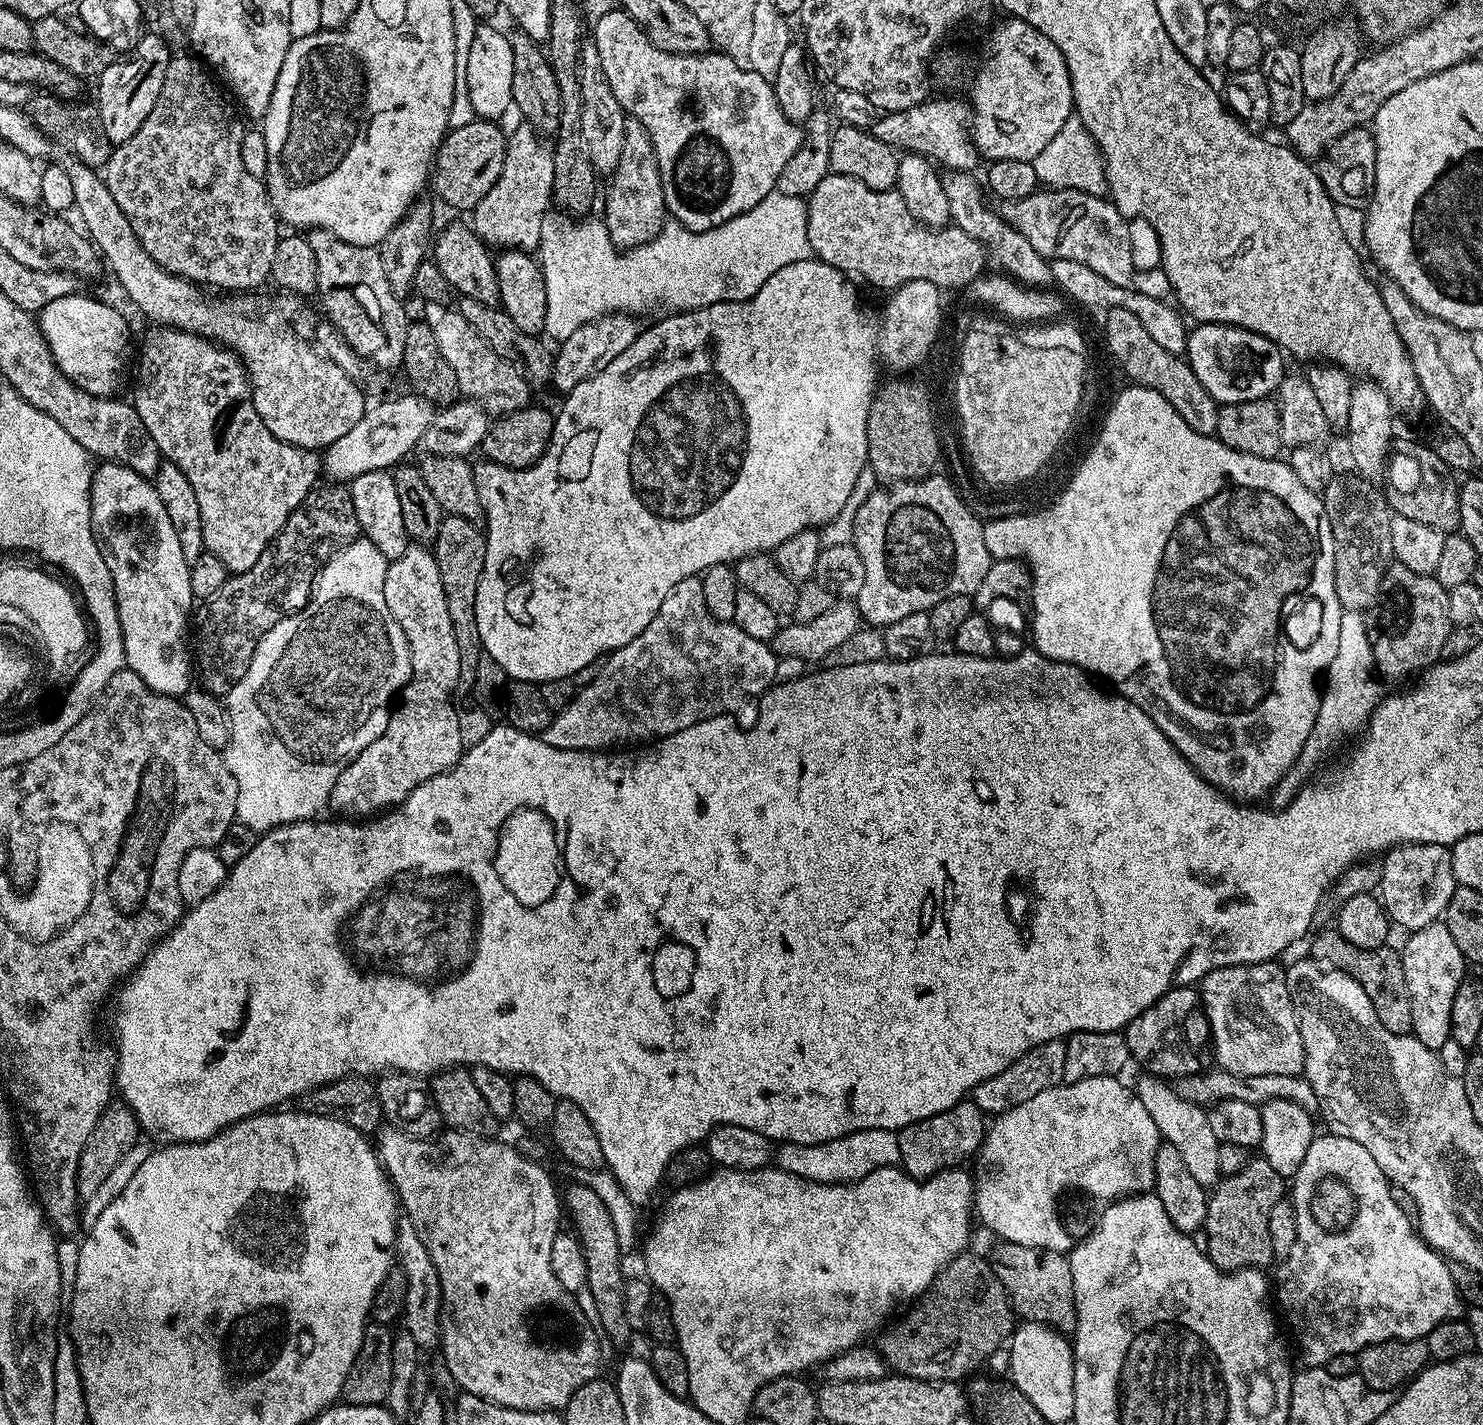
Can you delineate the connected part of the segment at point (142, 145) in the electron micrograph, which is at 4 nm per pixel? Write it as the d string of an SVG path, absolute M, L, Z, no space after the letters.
M173 55L169 59L166 66L166 78L162 78L162 94L158 94L158 102L154 102L154 110L150 110L150 114L146 114L146 122L142 122L142 126L138 126L138 130L131 138L126 138L126 142L113 147L112 156L105 162L102 175L111 196L114 197L114 202L118 202L122 214L126 214L126 222L130 222L130 230L134 230L138 242L142 242L142 250L146 250L146 254L150 254L150 258L154 258L154 262L159 268L165 268L171 276L181 276L183 280L197 286L209 284L212 288L230 288L234 292L240 292L246 288L256 288L259 284L265 283L267 285L272 275L274 250L280 241L282 228L278 223L276 211L272 209L268 189L263 179L249 174L246 171L246 166L242 166L242 138L246 131L245 125L240 125L236 121L235 114L224 105L225 93L223 91L220 93L216 89L215 82L208 77L209 69L195 55L192 56Z

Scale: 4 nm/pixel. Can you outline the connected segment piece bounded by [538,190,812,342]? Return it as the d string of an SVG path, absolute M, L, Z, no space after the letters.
M775 190L766 198L762 198L762 202L754 206L754 210L746 210L746 214L730 218L730 222L722 226L705 232L691 232L685 224L668 222L655 240L627 250L613 246L603 219L584 218L573 222L571 219L555 215L549 215L545 219L538 249L540 273L544 275L546 286L544 332L552 342L570 338L570 334L574 334L578 326L589 324L590 321L613 312L639 314L638 312L648 312L659 304L673 304L673 309L676 310L691 310L718 302L748 300L758 294L758 290L762 290L770 274L782 270L782 266L790 266L790 262L807 260L812 256L808 237L807 203L801 197Z

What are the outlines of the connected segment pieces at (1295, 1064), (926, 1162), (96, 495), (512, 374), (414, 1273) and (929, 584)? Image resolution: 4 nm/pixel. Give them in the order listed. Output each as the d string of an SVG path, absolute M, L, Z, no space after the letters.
M1263 960L1257 964L1239 964L1238 966L1222 966L1218 970L1209 970L1204 977L1198 981L1198 991L1200 1003L1204 1006L1204 1013L1208 1019L1208 1031L1210 1033L1210 1043L1212 1045L1212 1055L1214 1064L1221 1072L1238 1074L1239 1076L1249 1076L1250 1074L1290 1074L1299 1076L1304 1070L1304 1047L1302 1046L1302 1034L1298 1030L1298 1018L1294 1014L1294 1006L1290 998L1290 990L1286 982L1286 971L1279 968L1276 960Z
M971 1098L962 1099L950 1106L950 1110L930 1114L930 1118L922 1118L922 1122L914 1122L896 1132L899 1167L918 1181L928 1180L939 1172L963 1165L967 1156L975 1157L984 1143L985 1131L986 1113Z
M97 463L90 486L90 510L92 532L106 562L106 570L110 570L110 578L114 582L126 667L138 674L138 678L142 678L142 682L146 682L146 686L158 694L177 698L187 696L194 684L190 675L190 644L184 641L184 631L187 628L189 631L190 617L194 612L190 570L186 558L182 558L182 542L178 542L178 534L166 514L166 506L162 506L162 498L158 498L155 483L147 476L139 476L124 464Z
M425 301L422 307L424 323L433 331L438 350L454 370L455 381L465 399L480 404L490 416L508 415L529 405L532 387L529 379L515 363L498 356L486 340L466 322L464 315L454 308L448 310L445 303Z
M407 1222L397 1223L396 1246L394 1260L406 1276L406 1302L402 1317L402 1328L414 1338L420 1350L441 1347L440 1314L444 1307L442 1286L438 1282L438 1270L434 1270L434 1261L426 1254L426 1246L422 1246L422 1238L418 1238L418 1230Z
M929 474L923 480L906 480L887 490L871 492L866 502L851 513L850 540L862 554L862 566L866 566L866 582L862 582L862 590L854 601L865 625L887 626L898 622L898 618L906 618L906 614L927 612L942 598L972 596L982 586L982 578L986 578L994 558L986 550L982 520L964 505L956 488L953 481L940 474Z

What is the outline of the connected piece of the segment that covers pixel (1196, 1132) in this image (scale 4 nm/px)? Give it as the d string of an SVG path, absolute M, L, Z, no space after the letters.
M1151 1074L1141 1075L1141 1080L1134 1084L1136 1097L1150 1110L1150 1118L1154 1118L1154 1126L1158 1126L1163 1143L1172 1144L1181 1151L1191 1176L1204 1189L1211 1189L1220 1183L1222 1173L1218 1164L1218 1150L1221 1142L1214 1138L1214 1129L1210 1127L1210 1118L1201 1105L1186 1102L1176 1093L1175 1087L1167 1079Z

